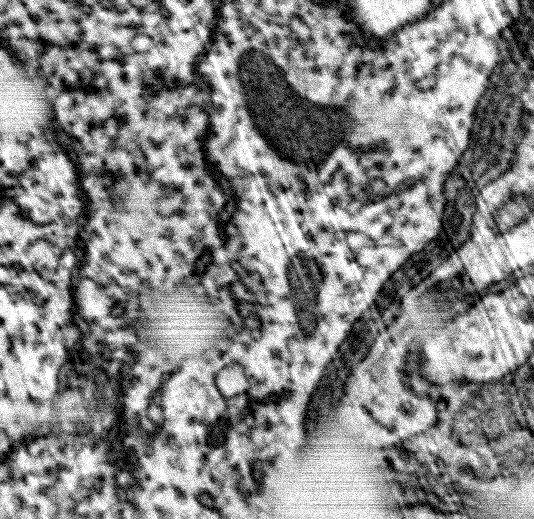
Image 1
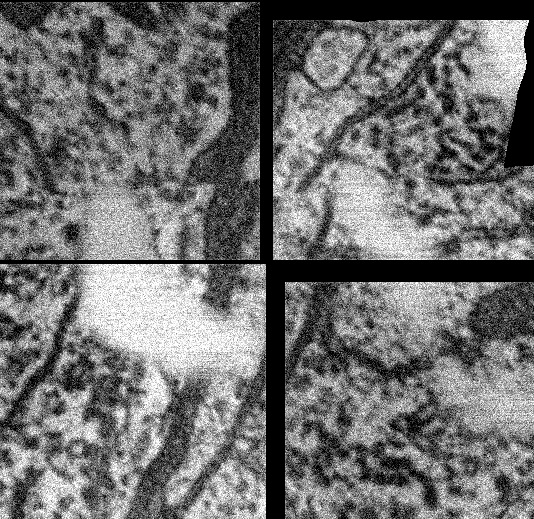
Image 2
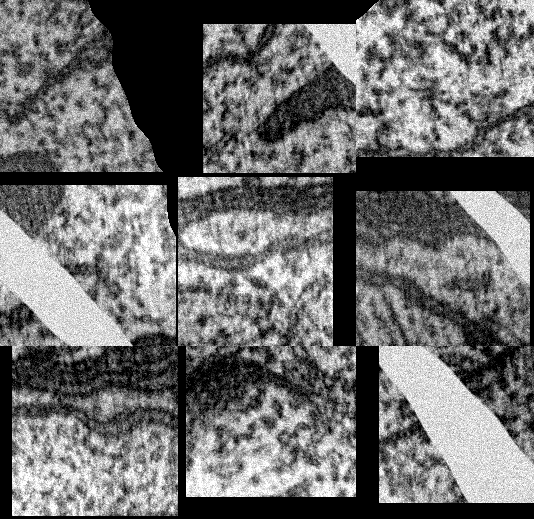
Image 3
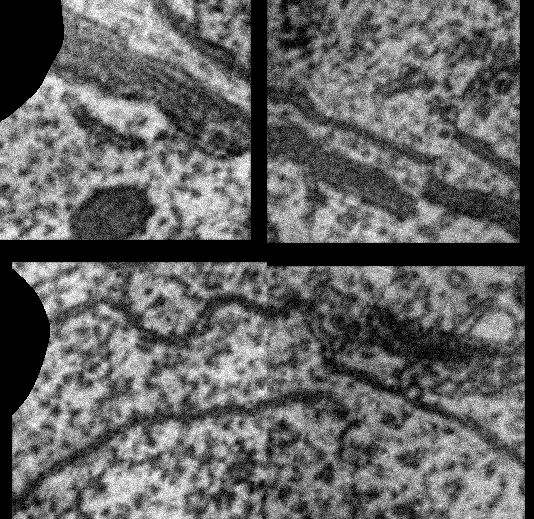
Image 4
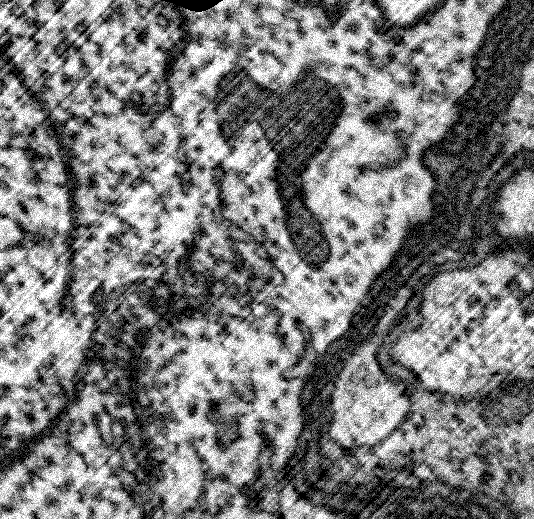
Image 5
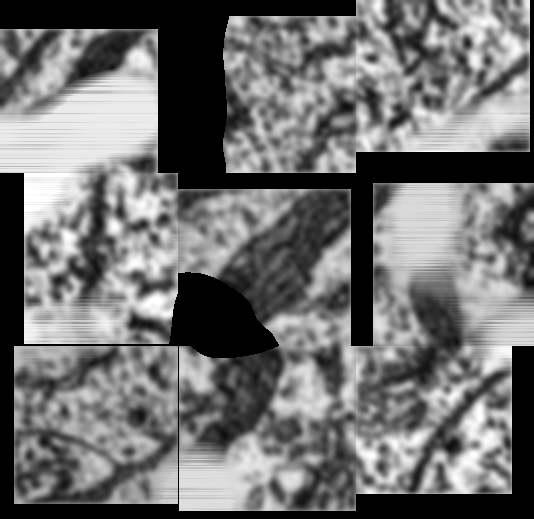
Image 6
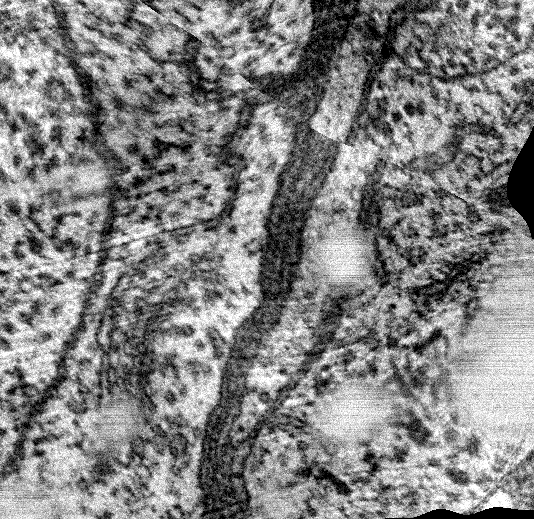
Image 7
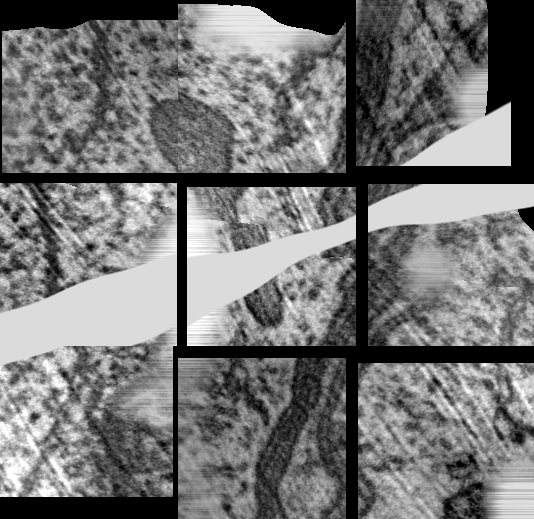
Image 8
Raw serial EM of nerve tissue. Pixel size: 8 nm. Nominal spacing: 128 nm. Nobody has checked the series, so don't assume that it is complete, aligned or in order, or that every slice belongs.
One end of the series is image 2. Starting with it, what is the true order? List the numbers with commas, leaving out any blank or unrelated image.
2, 7, 6, 4, 3, 8, 5, 1

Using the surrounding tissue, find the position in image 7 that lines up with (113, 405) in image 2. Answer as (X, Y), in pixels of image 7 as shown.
(154, 354)

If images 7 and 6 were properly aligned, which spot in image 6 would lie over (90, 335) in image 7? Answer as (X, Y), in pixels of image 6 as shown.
(483, 368)

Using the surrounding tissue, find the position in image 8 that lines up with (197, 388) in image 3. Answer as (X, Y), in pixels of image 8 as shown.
(121, 454)

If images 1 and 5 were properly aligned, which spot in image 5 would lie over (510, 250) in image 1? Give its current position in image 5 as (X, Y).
(527, 252)

